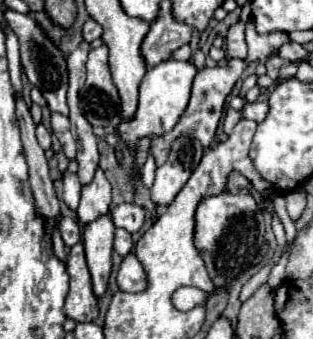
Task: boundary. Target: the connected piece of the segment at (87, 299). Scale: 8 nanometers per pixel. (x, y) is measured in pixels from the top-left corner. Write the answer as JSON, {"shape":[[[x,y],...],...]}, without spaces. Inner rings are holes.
{"shape":[[[76,243],[70,249],[66,269],[70,275],[70,291],[64,305],[66,317],[74,321],[94,321],[98,317],[98,299],[92,291],[92,279],[82,243]]]}

